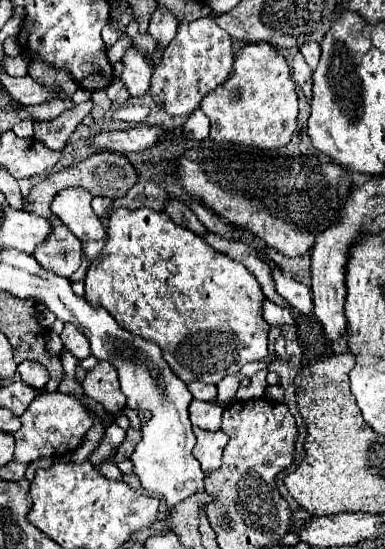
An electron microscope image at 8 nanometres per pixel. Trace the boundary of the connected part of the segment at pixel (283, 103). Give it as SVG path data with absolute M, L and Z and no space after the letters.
M248 43L234 55L230 79L210 91L200 109L210 119L210 141L242 147L278 149L290 143L296 131L298 99L286 59L268 43Z

